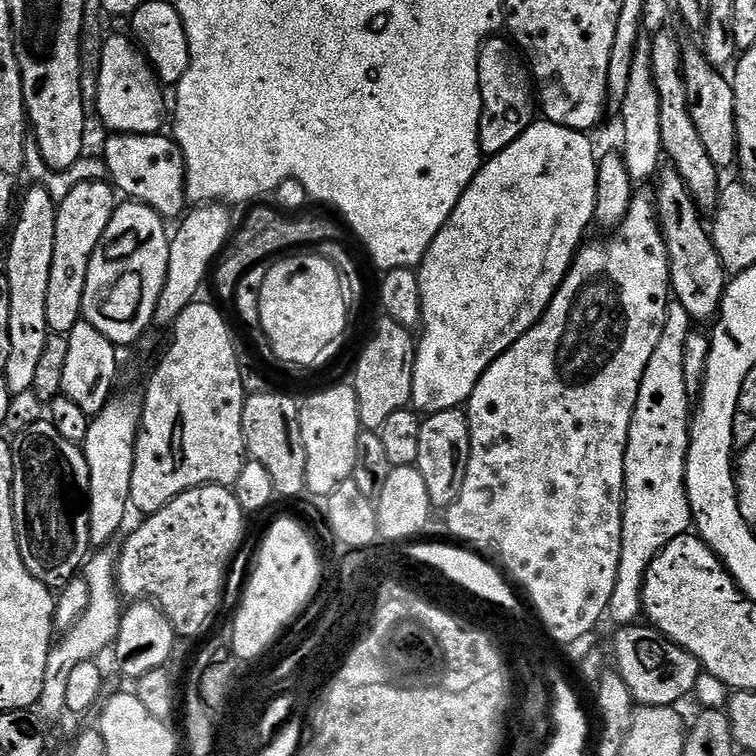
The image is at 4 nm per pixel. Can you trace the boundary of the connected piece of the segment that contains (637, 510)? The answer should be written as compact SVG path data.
M673 299L668 306L666 326L662 338L658 338L658 350L654 350L646 366L646 374L639 387L638 402L631 416L630 434L624 463L624 500L622 522L622 558L618 562L618 582L614 594L610 594L607 615L616 626L632 626L641 619L644 610L644 575L654 558L674 538L685 535L693 527L692 507L688 501L685 470L688 465L688 441L690 439L690 397L686 390L686 378L682 375L682 350L686 350L686 338L693 331L694 321L686 314L686 306Z

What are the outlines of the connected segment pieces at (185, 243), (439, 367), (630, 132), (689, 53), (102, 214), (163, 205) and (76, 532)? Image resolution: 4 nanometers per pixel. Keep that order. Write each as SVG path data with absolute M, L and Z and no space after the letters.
M204 202L187 213L179 221L180 229L170 236L170 262L166 270L166 282L162 286L162 294L158 298L155 323L171 325L197 299L204 279L209 279L210 269L217 263L230 237L234 232L232 216L229 209L220 202Z
M543 118L537 119L519 138L506 150L502 150L497 156L489 156L483 161L478 174L470 182L470 186L462 194L458 206L450 214L450 218L442 226L442 230L434 238L432 245L428 247L428 253L418 265L420 278L420 324L424 333L418 336L416 345L416 365L414 366L414 378L412 379L411 407L421 414L431 414L460 408L467 405L472 397L472 391L480 376L489 368L495 360L502 355L522 334L526 334L540 319L544 317L544 311L550 306L554 294L560 289L560 283L566 278L568 268L576 257L582 241L585 239L584 231L588 224L593 223L596 214L596 187L598 186L598 152L592 149L591 135L576 132L566 126L551 124Z
M641 35L640 39L636 41L636 53L626 86L626 98L618 109L618 116L624 123L622 155L626 162L626 170L630 170L630 178L634 182L640 182L640 180L650 179L653 175L653 179L661 167L660 156L662 157L664 152L664 143L662 142L662 126L660 125L658 86L654 82L654 74L652 73L651 35Z
M699 47L684 49L684 75L688 82L688 94L692 115L696 117L698 134L702 138L702 146L706 146L706 154L721 170L735 165L740 151L738 130L736 129L736 95L732 89L732 80L724 77L721 69L714 67L704 57Z
M105 179L78 183L60 200L55 220L53 261L46 292L46 320L51 333L67 335L82 318L89 260L118 207L115 187Z
M121 132L119 134L109 135L109 140L104 144L104 164L108 167L107 179L121 193L125 192L129 201L145 204L147 208L153 208L165 221L172 222L177 218L183 217L188 199L188 168L184 164L184 155L180 145L176 143L171 135L153 134L143 136L134 132Z
M42 419L34 426L19 432L14 440L12 453L14 454L14 482L12 483L14 522L18 530L18 542L22 546L22 558L26 558L26 566L30 570L30 574L34 574L34 578L38 578L43 584L49 586L63 586L83 569L90 556L92 539L90 538L90 518L88 517L88 487L90 486L88 463L84 457L81 445L66 442L66 438L62 438L62 434L58 434L58 430L54 430L54 426L47 419Z

